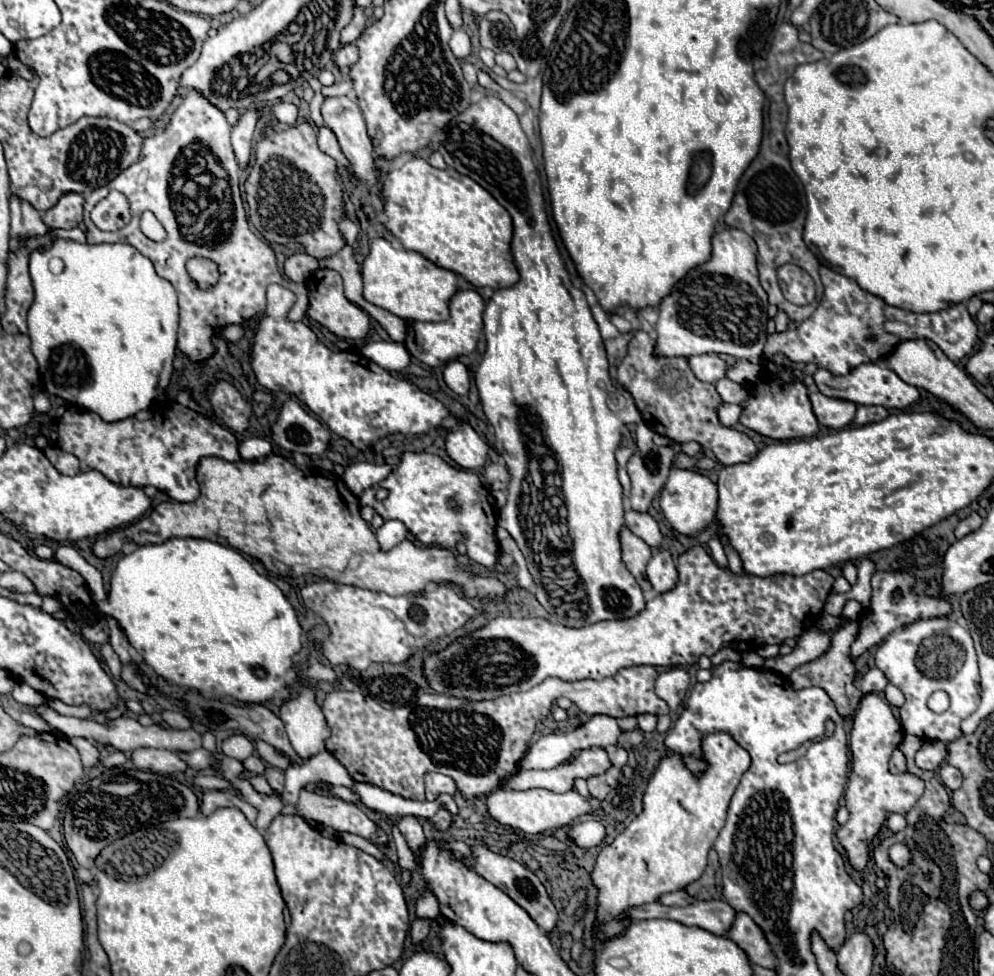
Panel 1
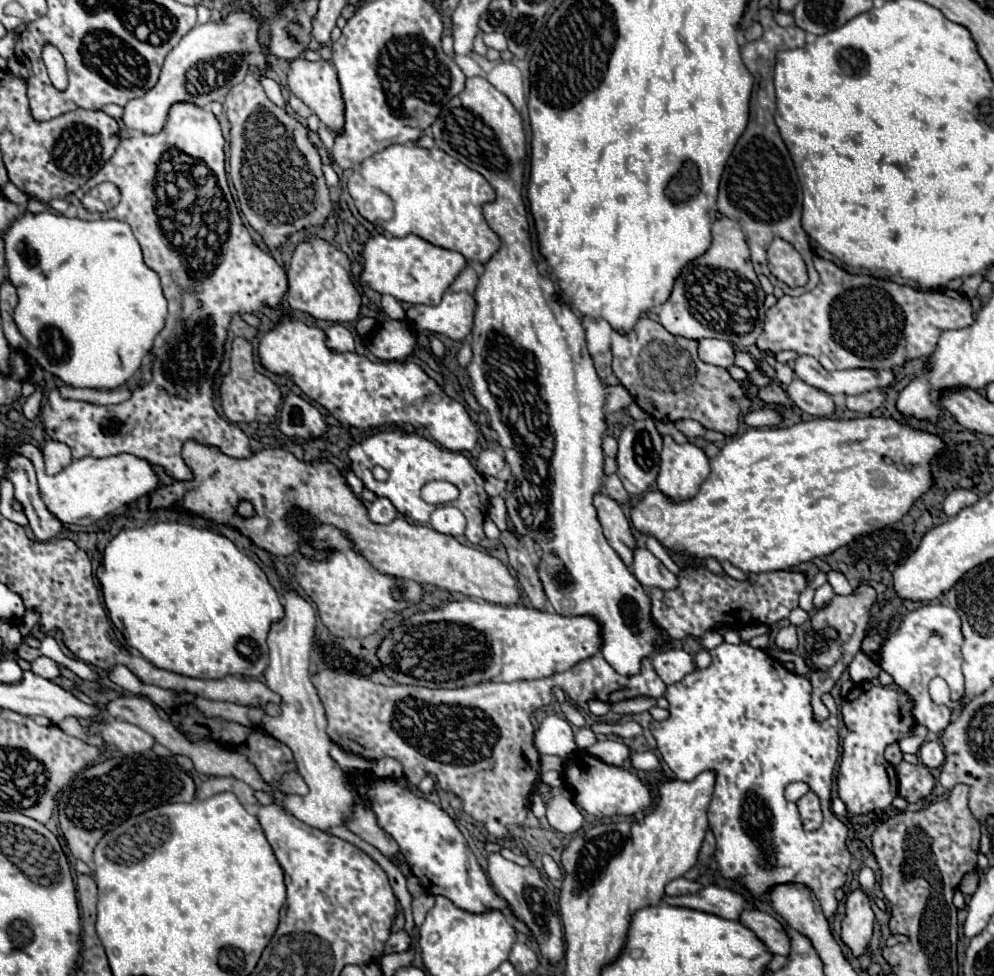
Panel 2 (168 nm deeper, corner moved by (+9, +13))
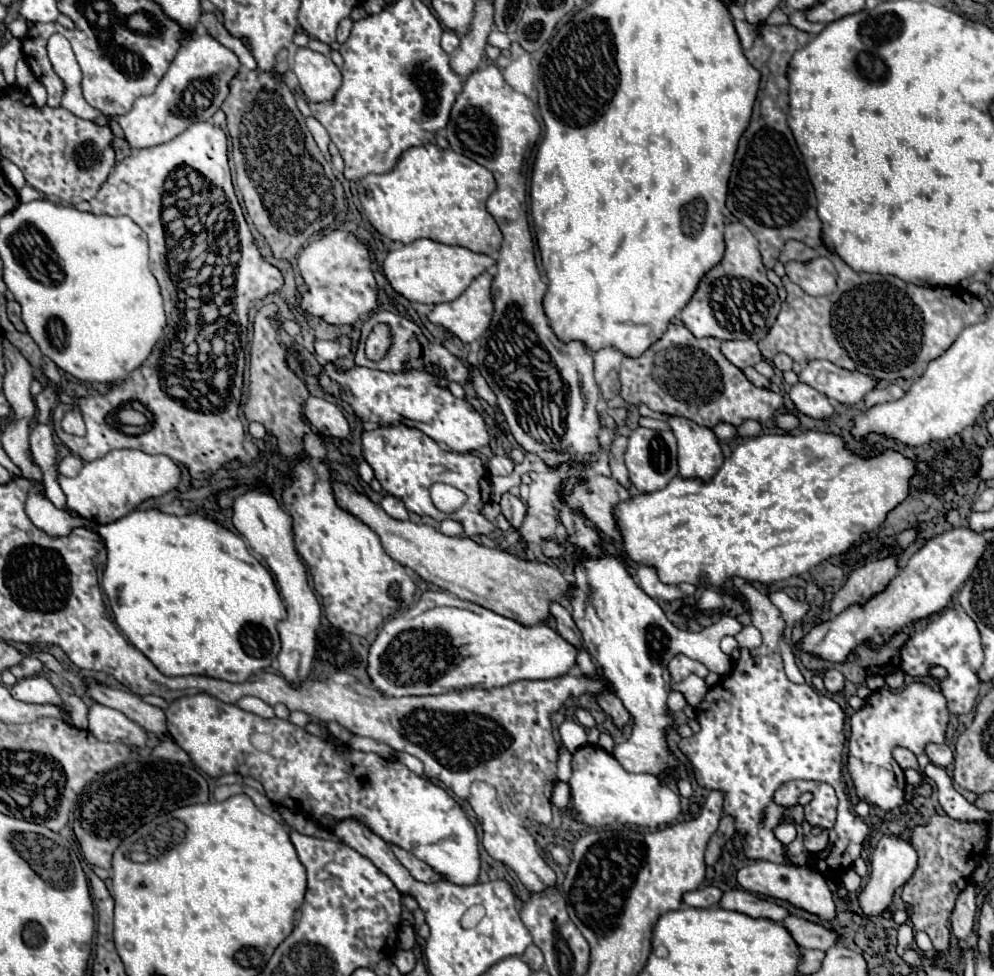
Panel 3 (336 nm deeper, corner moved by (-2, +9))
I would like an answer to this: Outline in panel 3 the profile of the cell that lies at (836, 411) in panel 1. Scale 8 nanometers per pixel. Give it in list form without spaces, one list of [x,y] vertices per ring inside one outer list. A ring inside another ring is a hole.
[[[801,382],[795,384],[789,396],[795,408],[811,418],[829,418],[833,414],[833,406],[829,404],[829,398],[807,384],[801,384]]]

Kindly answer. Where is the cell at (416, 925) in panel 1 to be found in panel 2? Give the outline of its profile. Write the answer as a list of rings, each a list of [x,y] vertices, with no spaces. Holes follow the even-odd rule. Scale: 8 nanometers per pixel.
[[[400,930],[400,932],[390,934],[388,942],[384,944],[384,954],[404,952],[404,950],[408,950],[408,946],[410,946],[410,936],[408,936],[404,930]]]

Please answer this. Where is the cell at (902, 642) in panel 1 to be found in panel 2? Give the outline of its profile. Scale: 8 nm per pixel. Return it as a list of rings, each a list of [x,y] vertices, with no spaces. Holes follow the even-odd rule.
[[[926,604],[914,612],[910,612],[898,632],[890,634],[882,646],[880,668],[886,670],[896,686],[908,692],[914,698],[914,718],[918,724],[926,726],[930,732],[940,734],[952,720],[952,710],[944,704],[934,704],[928,694],[928,682],[936,676],[944,678],[952,692],[952,702],[964,698],[964,676],[962,676],[962,630],[960,616],[946,604]]]

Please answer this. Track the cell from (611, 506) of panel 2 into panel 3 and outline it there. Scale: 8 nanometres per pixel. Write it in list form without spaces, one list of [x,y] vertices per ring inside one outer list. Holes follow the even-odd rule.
[[[589,476],[581,484],[577,484],[571,494],[563,494],[563,498],[567,506],[583,510],[587,520],[595,524],[601,534],[613,538],[615,542],[623,542],[613,510],[619,502],[627,502],[627,498],[631,496],[613,478]]]

